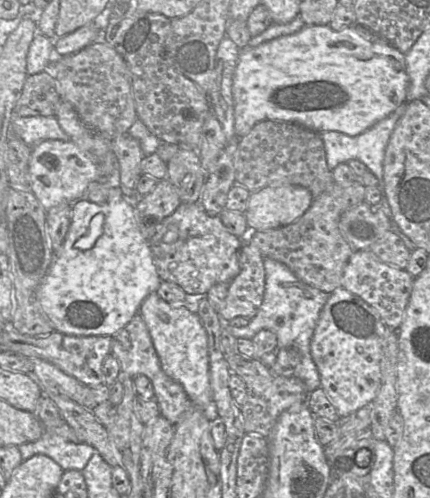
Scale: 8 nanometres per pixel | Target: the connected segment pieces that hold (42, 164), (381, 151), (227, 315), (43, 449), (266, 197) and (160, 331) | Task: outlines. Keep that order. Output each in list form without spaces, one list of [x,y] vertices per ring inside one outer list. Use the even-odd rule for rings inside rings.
[[[44,140],[33,146],[29,173],[30,190],[46,210],[63,202],[80,200],[86,195],[88,185],[98,178],[94,162],[71,140]]]
[[[400,105],[390,115],[357,136],[338,131],[322,132],[328,168],[332,171],[341,163],[357,159],[368,167],[378,181],[384,181],[386,147],[398,120],[406,110],[406,105]]]
[[[243,240],[238,261],[239,274],[229,283],[226,304],[218,312],[225,321],[237,316],[251,320],[257,314],[264,298],[264,256],[258,247]]]
[[[43,433],[38,440],[18,447],[23,461],[36,454],[44,454],[58,463],[64,471],[82,471],[93,454],[97,452],[89,444],[67,441],[51,433]]]
[[[296,185],[268,186],[250,194],[245,211],[252,231],[287,226],[298,220],[311,206],[311,192]]]
[[[152,292],[141,304],[139,313],[147,325],[163,371],[182,385],[194,406],[201,408],[209,403],[215,403],[210,382],[208,337],[197,312],[190,311],[186,306],[175,308],[163,300],[157,292]]]

